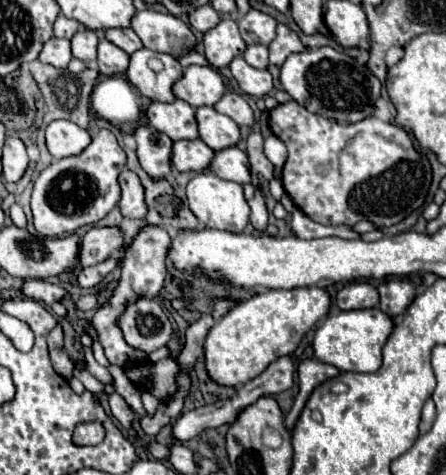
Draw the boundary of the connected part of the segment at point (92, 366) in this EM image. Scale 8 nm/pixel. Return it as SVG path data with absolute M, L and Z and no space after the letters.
M83 347L83 351L85 354L86 369L88 370L88 372L90 372L103 384L112 383L113 379L111 374L105 367L97 363L94 358L92 349Z

